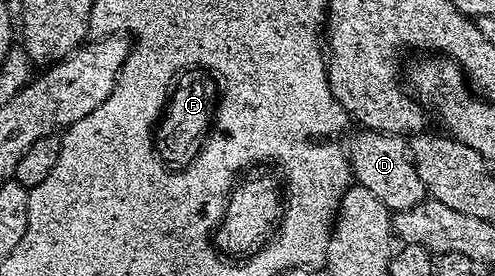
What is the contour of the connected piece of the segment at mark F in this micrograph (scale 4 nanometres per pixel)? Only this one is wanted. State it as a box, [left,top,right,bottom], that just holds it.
[147,65,225,175]

